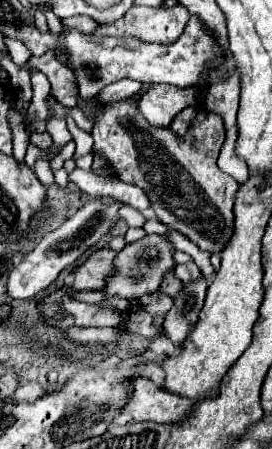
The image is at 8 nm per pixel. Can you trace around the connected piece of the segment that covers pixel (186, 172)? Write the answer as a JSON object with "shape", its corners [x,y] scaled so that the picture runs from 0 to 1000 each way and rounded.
{"shape":[[[482,216],[467,225],[423,225],[415,243],[401,243],[401,265],[349,269],[349,283],[342,283],[349,332],[393,350],[393,359],[408,367],[408,385],[423,394],[438,394],[460,408],[496,408],[540,430],[540,439],[555,443],[555,457],[563,457],[563,474],[592,497],[665,514],[717,546],[732,546],[739,555],[754,555],[768,563],[813,559],[835,546],[835,537],[849,532],[857,439],[871,425],[871,403],[798,372],[798,350],[805,350],[813,323],[827,314],[827,278],[820,278],[813,256],[761,247],[746,238],[746,229],[732,229],[724,234],[732,247],[724,247],[717,265],[702,269],[688,301],[673,301],[673,310],[658,310],[658,301],[643,301],[621,283],[548,278],[540,265],[511,252],[504,234],[511,234],[511,216]]]}

